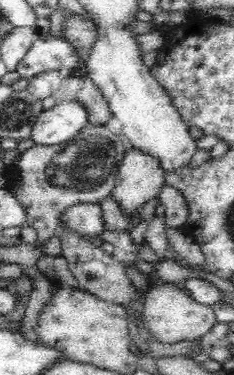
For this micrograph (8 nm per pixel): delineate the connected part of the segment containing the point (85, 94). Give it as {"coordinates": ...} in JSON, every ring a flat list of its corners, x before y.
{"coordinates":[[89,76,80,77,80,81,81,87,75,92,73,100,77,100,85,107,89,124,106,124,110,114,107,100]]}

